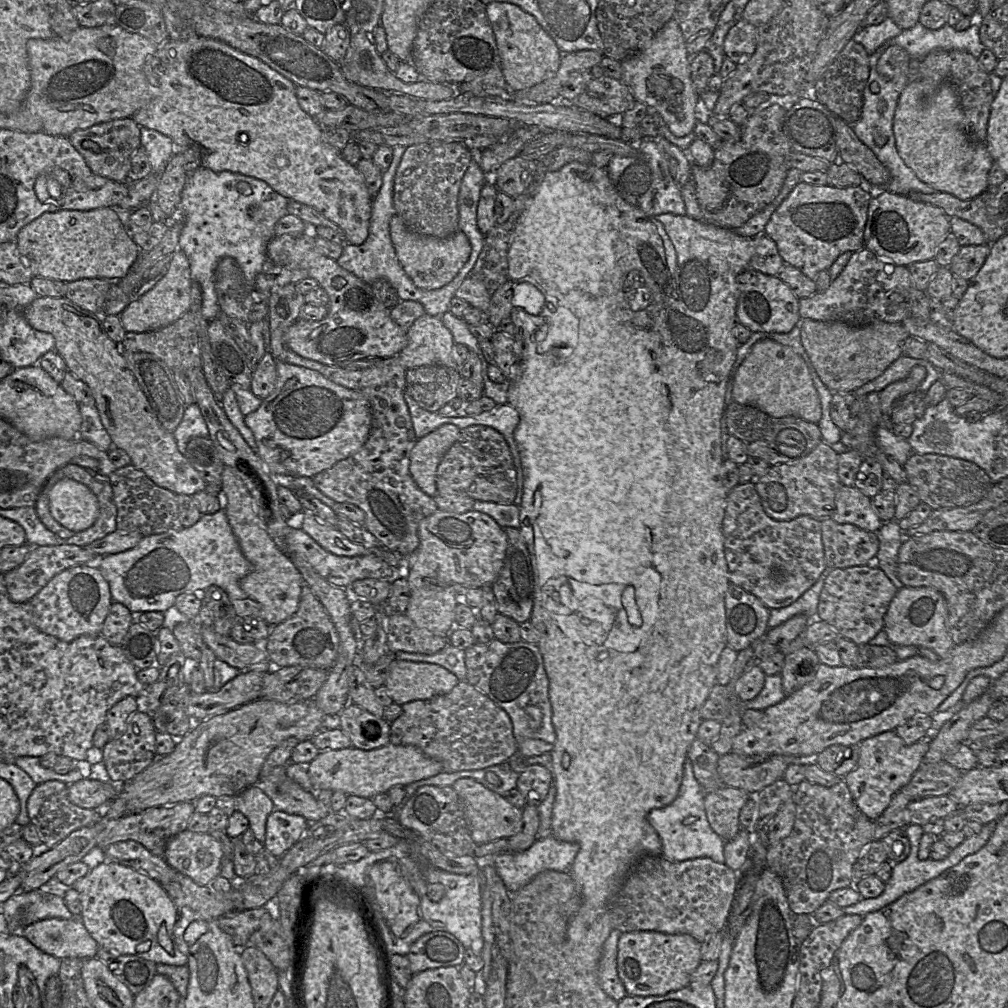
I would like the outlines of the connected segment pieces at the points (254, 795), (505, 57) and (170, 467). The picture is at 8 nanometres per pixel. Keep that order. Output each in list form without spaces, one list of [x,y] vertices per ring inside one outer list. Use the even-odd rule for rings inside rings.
[[[255,784],[236,795],[236,810],[248,818],[249,828],[256,839],[263,843],[267,818],[275,810],[272,799]]]
[[[495,1],[487,4],[487,16],[500,52],[506,82],[513,90],[530,88],[555,75],[563,54],[532,14],[515,4]]]
[[[64,296],[38,297],[25,307],[23,315],[33,329],[47,332],[54,337],[55,351],[62,356],[69,372],[90,388],[102,424],[111,437],[114,447],[124,450],[130,456],[131,464],[143,471],[156,485],[175,494],[192,496],[206,489],[207,483],[178,450],[174,433],[165,430],[158,421],[135,376],[128,368],[120,346],[106,334],[101,314],[86,311]]]

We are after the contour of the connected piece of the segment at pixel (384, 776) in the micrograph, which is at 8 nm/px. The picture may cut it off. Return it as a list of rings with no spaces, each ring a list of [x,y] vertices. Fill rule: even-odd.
[[[387,745],[373,749],[362,750],[349,747],[338,750],[320,751],[309,764],[309,775],[314,790],[329,789],[343,791],[347,795],[355,795],[372,799],[379,793],[386,793],[393,786],[407,786],[412,782],[435,776],[443,772],[441,762],[426,756],[412,745]]]

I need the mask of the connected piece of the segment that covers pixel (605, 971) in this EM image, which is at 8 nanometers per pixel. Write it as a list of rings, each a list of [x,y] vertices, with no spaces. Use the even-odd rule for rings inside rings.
[[[612,929],[604,943],[598,968],[598,978],[601,988],[615,1001],[622,1000],[627,991],[617,971],[618,942],[623,933]]]

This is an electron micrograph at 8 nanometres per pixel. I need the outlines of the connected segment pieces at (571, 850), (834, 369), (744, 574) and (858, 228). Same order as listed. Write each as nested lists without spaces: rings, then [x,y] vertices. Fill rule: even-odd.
[[[553,781],[549,788],[547,796],[537,806],[539,812],[539,828],[537,832],[537,839],[527,850],[522,852],[504,852],[501,854],[489,854],[489,855],[496,855],[494,862],[495,870],[510,893],[513,893],[519,890],[520,888],[522,888],[523,886],[527,885],[531,880],[533,880],[535,876],[546,870],[569,872],[571,865],[574,862],[574,859],[579,851],[579,845],[574,842],[558,840],[553,835],[551,835],[552,810],[555,801],[555,796],[556,796],[556,787]]]
[[[801,319],[801,342],[813,367],[825,386],[833,393],[854,392],[879,377],[902,356],[903,344],[910,336],[902,323],[875,321],[865,326],[843,322]]]
[[[753,482],[739,483],[728,493],[723,537],[729,582],[757,597],[769,610],[784,608],[795,602],[826,569],[821,521],[804,515],[790,521],[772,519],[765,513]]]
[[[799,182],[773,212],[764,234],[775,242],[784,262],[814,280],[820,271],[828,270],[841,254],[865,248],[864,230],[872,198],[872,193],[860,186],[839,188]]]

